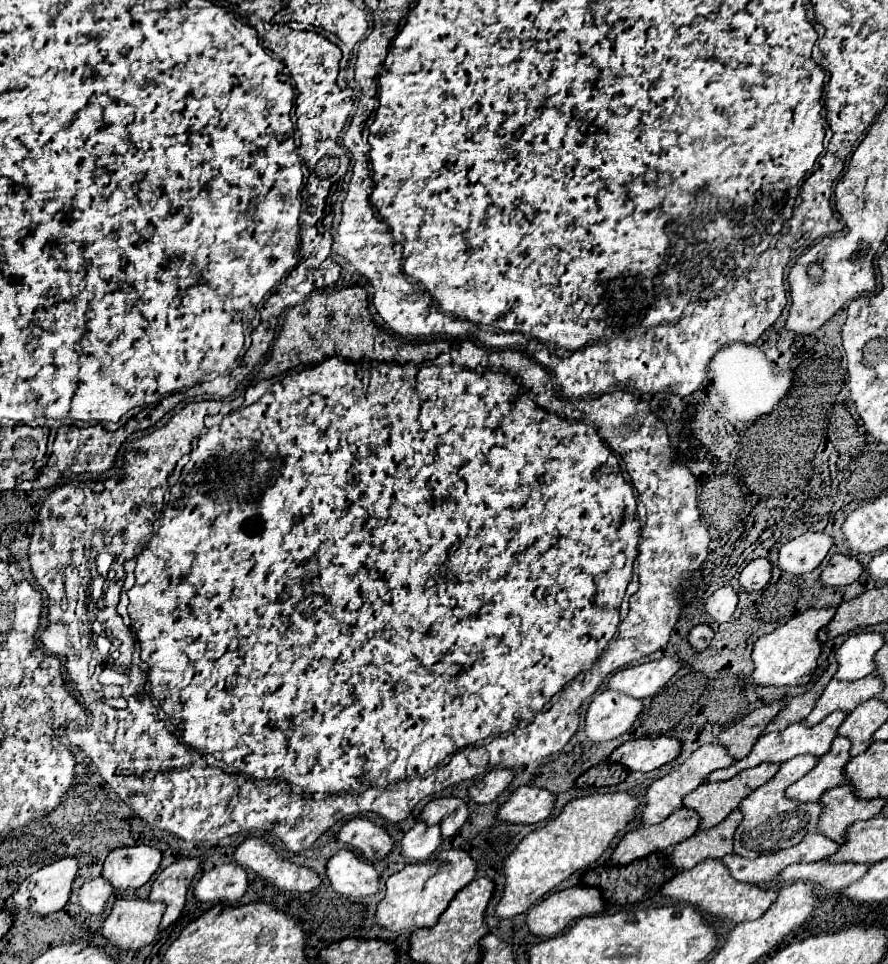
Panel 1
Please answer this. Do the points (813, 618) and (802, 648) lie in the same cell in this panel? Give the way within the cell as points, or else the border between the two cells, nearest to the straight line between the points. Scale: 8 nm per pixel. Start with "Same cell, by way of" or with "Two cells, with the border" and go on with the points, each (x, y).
Same cell, by way of (804, 633)

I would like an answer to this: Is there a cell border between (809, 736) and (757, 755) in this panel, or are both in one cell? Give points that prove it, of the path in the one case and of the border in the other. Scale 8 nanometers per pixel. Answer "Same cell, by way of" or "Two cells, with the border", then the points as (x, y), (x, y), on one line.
Same cell, by way of (784, 749)

